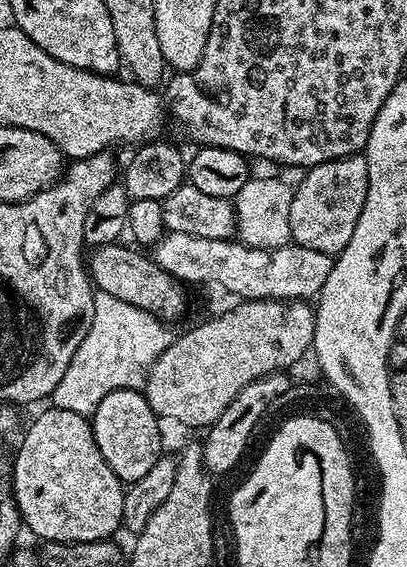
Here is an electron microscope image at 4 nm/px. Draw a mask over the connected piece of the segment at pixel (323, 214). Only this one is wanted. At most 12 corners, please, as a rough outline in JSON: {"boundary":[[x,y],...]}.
{"boundary":[[365,153],[293,187],[290,242],[337,256],[368,196]]}

